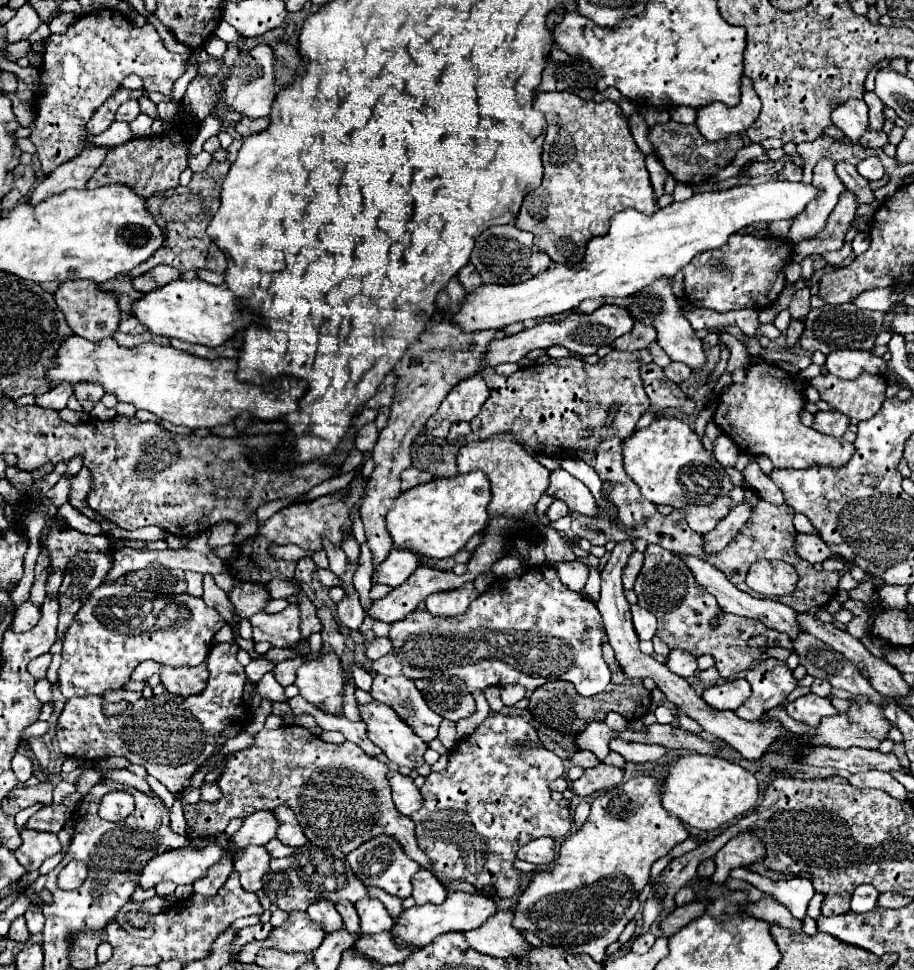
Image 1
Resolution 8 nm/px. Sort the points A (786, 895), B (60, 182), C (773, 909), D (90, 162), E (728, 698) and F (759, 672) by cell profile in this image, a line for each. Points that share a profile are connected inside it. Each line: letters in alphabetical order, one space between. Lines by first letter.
A
B D
C
E
F

